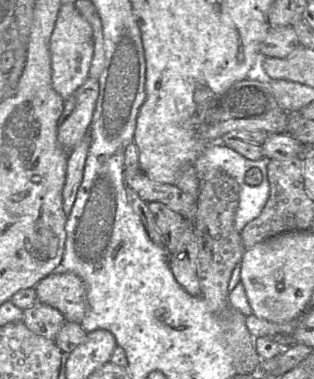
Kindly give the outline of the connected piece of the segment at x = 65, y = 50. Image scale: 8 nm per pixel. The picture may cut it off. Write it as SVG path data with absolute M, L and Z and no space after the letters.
M74 3L62 4L50 39L52 87L68 99L89 77L93 58L93 30Z

